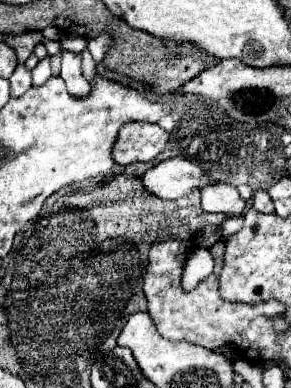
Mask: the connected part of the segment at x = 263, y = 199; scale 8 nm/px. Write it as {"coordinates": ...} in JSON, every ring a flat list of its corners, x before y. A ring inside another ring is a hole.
{"coordinates":[[259,190,259,192,253,196,253,208,259,210,259,212,263,212,263,214,275,212,273,202,271,202,271,198,269,198,269,194,267,194,265,190]]}

